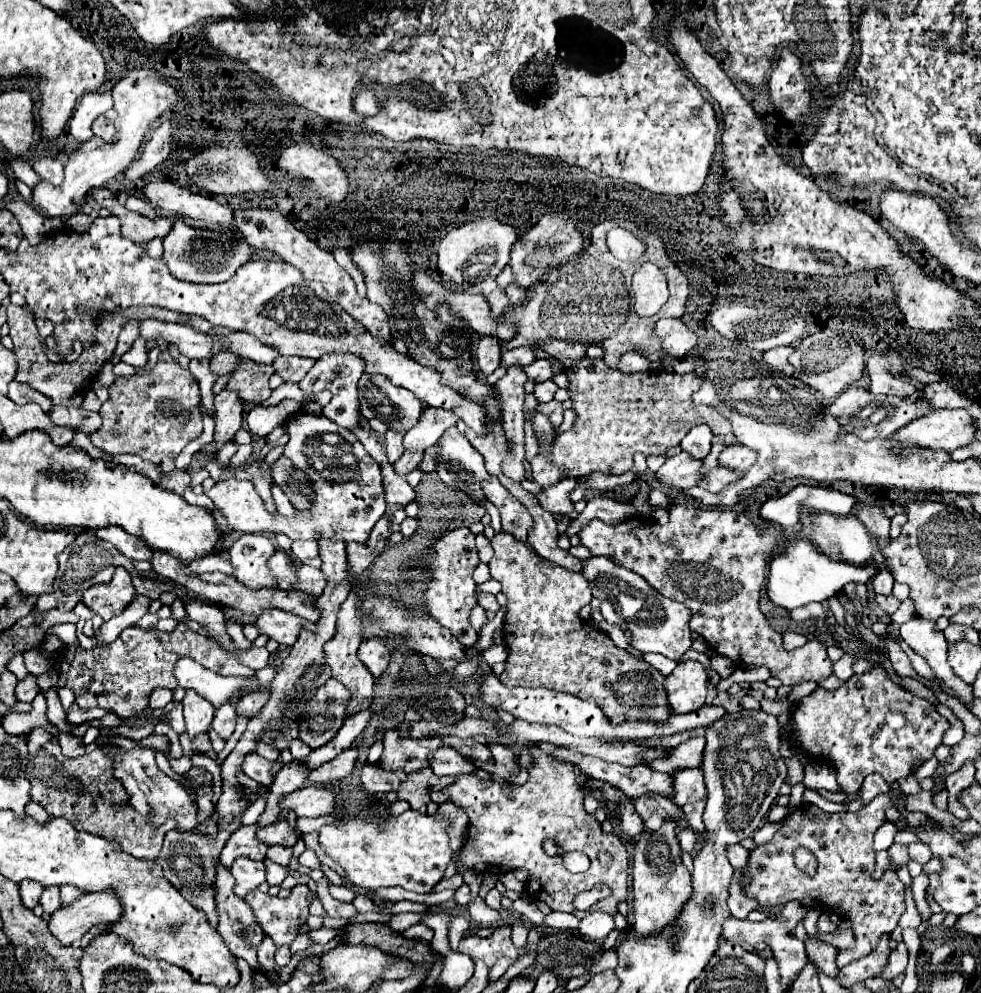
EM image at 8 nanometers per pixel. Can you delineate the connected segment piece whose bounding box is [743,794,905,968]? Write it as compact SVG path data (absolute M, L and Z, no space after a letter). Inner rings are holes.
M889 794L875 796L875 800L865 804L859 812L827 814L813 804L801 804L785 818L771 842L751 852L747 870L751 884L743 890L747 896L757 898L761 906L783 906L789 900L797 900L807 908L833 912L853 922L855 944L847 950L837 950L837 968L867 956L877 946L879 936L893 932L905 912L905 886L897 874L885 872L881 880L871 878L875 866L873 834L887 820L885 808L889 806L895 806ZM797 846L807 846L817 854L817 876L807 876L793 864L793 850ZM861 866L865 868L863 872Z

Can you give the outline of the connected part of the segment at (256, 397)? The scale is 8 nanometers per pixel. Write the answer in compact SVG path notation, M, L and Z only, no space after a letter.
M245 360L235 368L225 388L235 390L245 404L259 404L267 400L271 394L271 388L269 388L271 374L273 374L273 366Z

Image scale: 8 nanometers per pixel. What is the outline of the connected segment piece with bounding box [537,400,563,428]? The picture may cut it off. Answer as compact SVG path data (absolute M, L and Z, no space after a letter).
M551 400L551 402L547 402L547 404L541 404L537 410L543 412L543 414L547 414L547 418L551 418L551 422L553 422L555 428L563 422L563 408L561 408L561 402Z

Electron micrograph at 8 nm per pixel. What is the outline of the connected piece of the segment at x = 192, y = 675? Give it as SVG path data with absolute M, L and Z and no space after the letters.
M179 658L179 662L175 662L175 678L181 688L193 688L215 708L231 702L237 692L247 688L249 682L247 678L223 678L219 674L213 674L193 658Z

